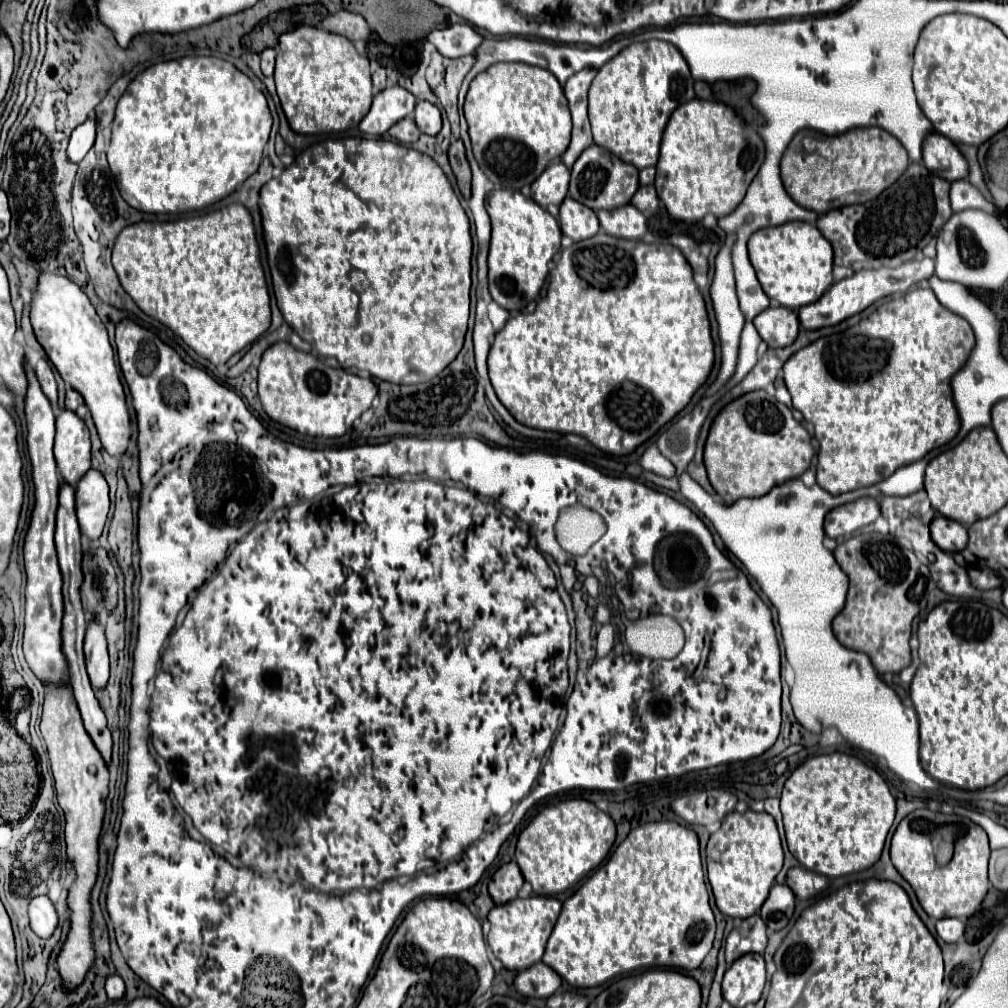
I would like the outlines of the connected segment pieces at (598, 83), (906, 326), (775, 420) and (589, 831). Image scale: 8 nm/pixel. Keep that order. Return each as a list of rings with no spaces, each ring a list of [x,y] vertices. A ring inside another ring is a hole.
[[[664,40],[634,42],[600,68],[590,86],[588,114],[594,142],[640,170],[656,166],[666,122],[690,98],[694,98],[694,78],[682,52]]]
[[[914,288],[900,298],[884,302],[860,324],[832,334],[798,350],[784,364],[784,382],[794,408],[814,424],[820,442],[816,480],[830,494],[882,482],[900,466],[922,460],[930,450],[948,444],[960,430],[952,400],[952,376],[966,364],[974,348],[972,326],[944,308],[930,288]]]
[[[764,390],[748,392],[730,402],[716,416],[704,448],[710,484],[724,504],[734,504],[740,498],[764,496],[774,486],[798,478],[810,468],[812,456],[814,448],[806,428],[794,420],[788,406],[782,408],[782,404]]]
[[[574,798],[574,800],[564,800],[554,806],[544,808],[518,836],[516,842],[516,862],[520,866],[520,872],[526,882],[532,884],[532,890],[542,896],[554,896],[558,892],[568,890],[572,884],[580,882],[588,872],[592,872],[596,866],[602,864],[602,860],[608,856],[612,844],[616,838],[616,826],[612,818],[596,808],[592,802]]]

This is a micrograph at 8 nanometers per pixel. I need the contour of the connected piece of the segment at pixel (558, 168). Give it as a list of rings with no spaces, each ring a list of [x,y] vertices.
[[[552,162],[532,184],[532,200],[542,208],[548,204],[562,204],[568,194],[568,182],[570,170],[562,162]]]

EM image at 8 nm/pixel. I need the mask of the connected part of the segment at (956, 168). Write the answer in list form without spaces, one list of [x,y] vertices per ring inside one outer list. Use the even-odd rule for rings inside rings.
[[[928,134],[922,146],[922,154],[924,166],[948,182],[956,182],[968,176],[968,160],[942,134]]]

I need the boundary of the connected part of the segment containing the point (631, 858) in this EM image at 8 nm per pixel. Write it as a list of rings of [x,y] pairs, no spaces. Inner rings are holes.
[[[648,822],[634,828],[626,840],[564,904],[542,962],[554,968],[574,988],[592,988],[616,974],[630,974],[642,968],[694,970],[710,952],[716,922],[708,904],[700,844],[694,830],[672,822]]]

